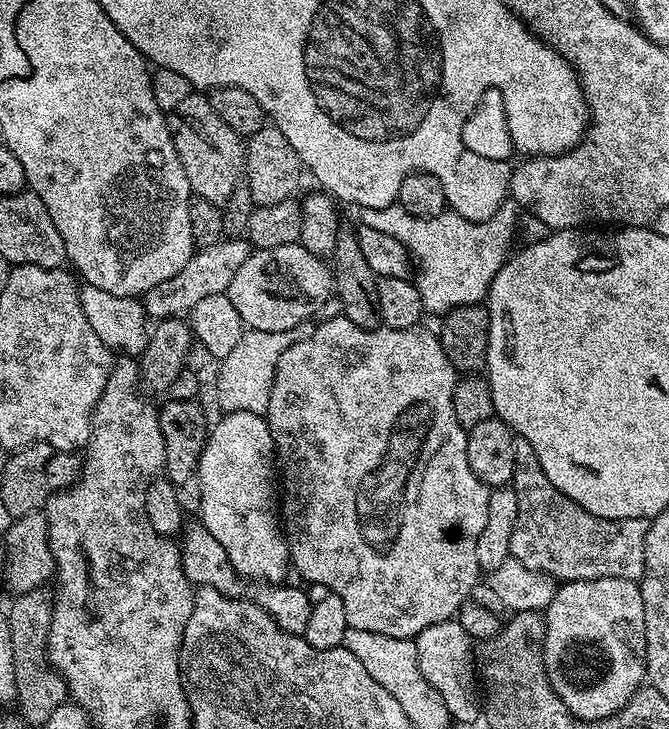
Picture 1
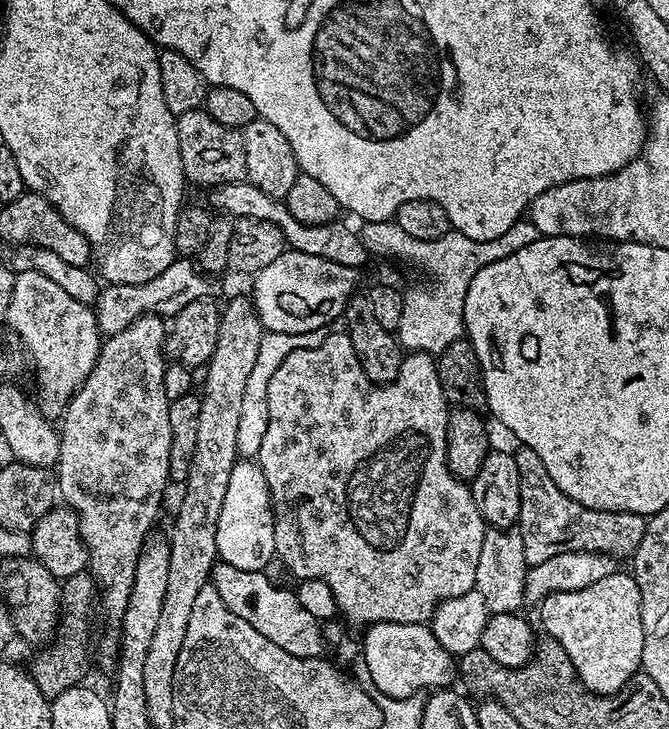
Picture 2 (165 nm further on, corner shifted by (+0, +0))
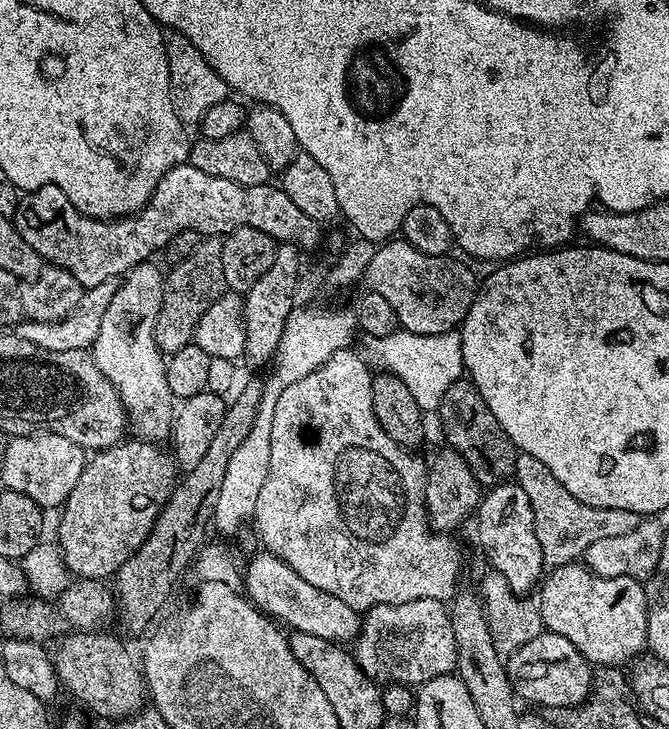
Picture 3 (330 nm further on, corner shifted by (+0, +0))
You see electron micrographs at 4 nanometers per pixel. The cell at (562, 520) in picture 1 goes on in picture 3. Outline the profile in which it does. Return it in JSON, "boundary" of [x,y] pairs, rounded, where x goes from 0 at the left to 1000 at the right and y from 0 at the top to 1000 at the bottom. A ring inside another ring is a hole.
{"boundary":[[[777,620],[771,628],[770,663],[786,672],[786,683],[792,683],[792,694],[798,700],[798,727],[804,733],[804,749],[810,749],[810,765],[821,781],[837,779],[843,774],[865,770],[886,743],[898,738],[919,738],[928,733],[942,733],[948,722],[960,712],[958,704],[948,700],[918,700],[876,694],[876,689],[864,689],[812,634],[804,634],[792,623]]]}

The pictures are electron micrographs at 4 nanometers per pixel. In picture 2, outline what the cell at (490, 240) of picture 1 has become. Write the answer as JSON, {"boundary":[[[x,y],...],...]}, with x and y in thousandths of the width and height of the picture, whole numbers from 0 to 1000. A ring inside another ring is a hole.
{"boundary":[[[779,299],[749,325],[732,328],[726,333],[700,326],[680,316],[665,317],[658,324],[664,329],[664,340],[646,337],[646,331],[640,326],[640,346],[628,351],[634,362],[625,369],[632,377],[640,377],[652,392],[619,395],[605,402],[601,438],[592,454],[593,466],[602,479],[613,483],[638,483],[644,488],[655,488],[695,460],[697,398],[701,396],[710,376],[732,361],[773,347],[783,337],[807,328],[809,321],[791,300]]]}

